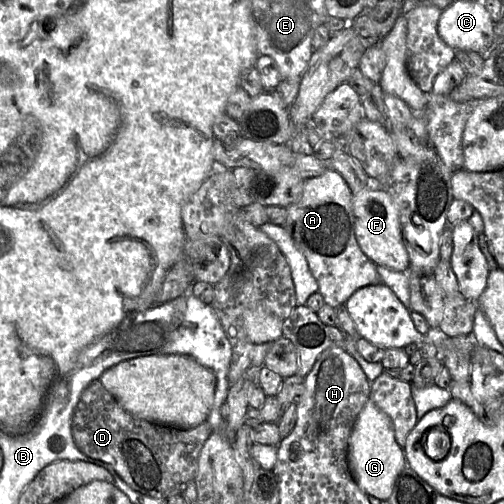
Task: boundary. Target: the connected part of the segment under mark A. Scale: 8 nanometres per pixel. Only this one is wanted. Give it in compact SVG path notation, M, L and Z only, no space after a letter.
M328 168L319 176L307 178L299 200L285 207L283 227L306 258L325 304L333 308L344 305L359 288L382 283L377 265L362 252L356 240L352 197L341 174Z

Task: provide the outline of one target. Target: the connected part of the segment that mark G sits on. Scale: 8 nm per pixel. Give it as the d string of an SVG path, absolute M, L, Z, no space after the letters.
M369 399L359 413L348 442L348 465L359 488L368 496L388 500L397 476L407 466L402 447L395 439L394 427L387 414Z

